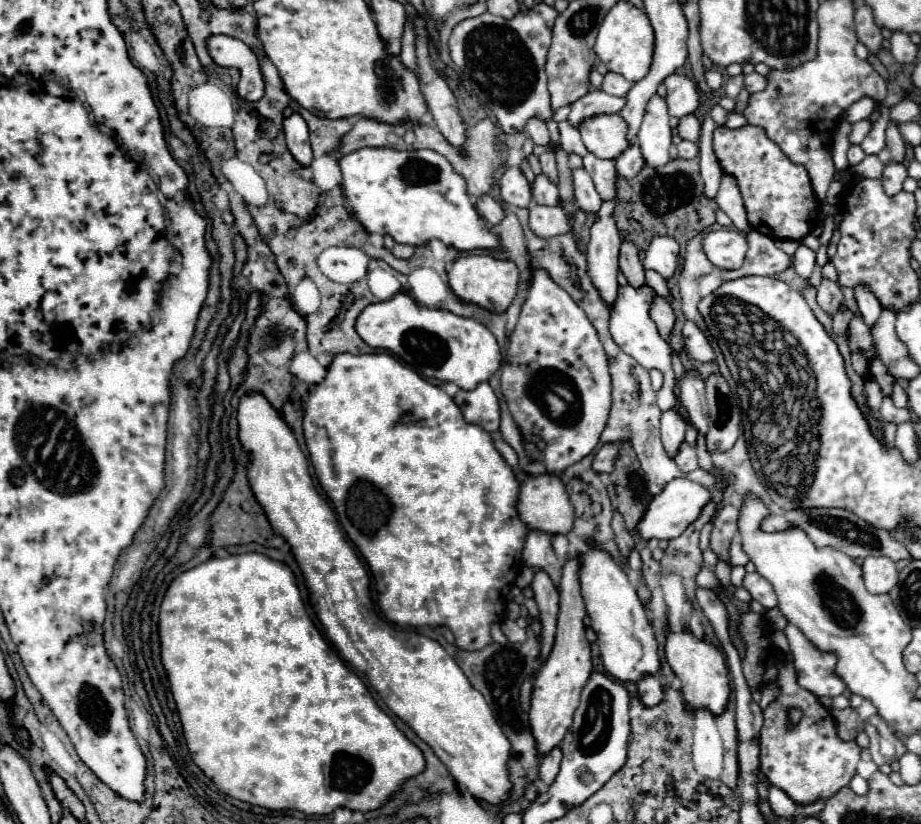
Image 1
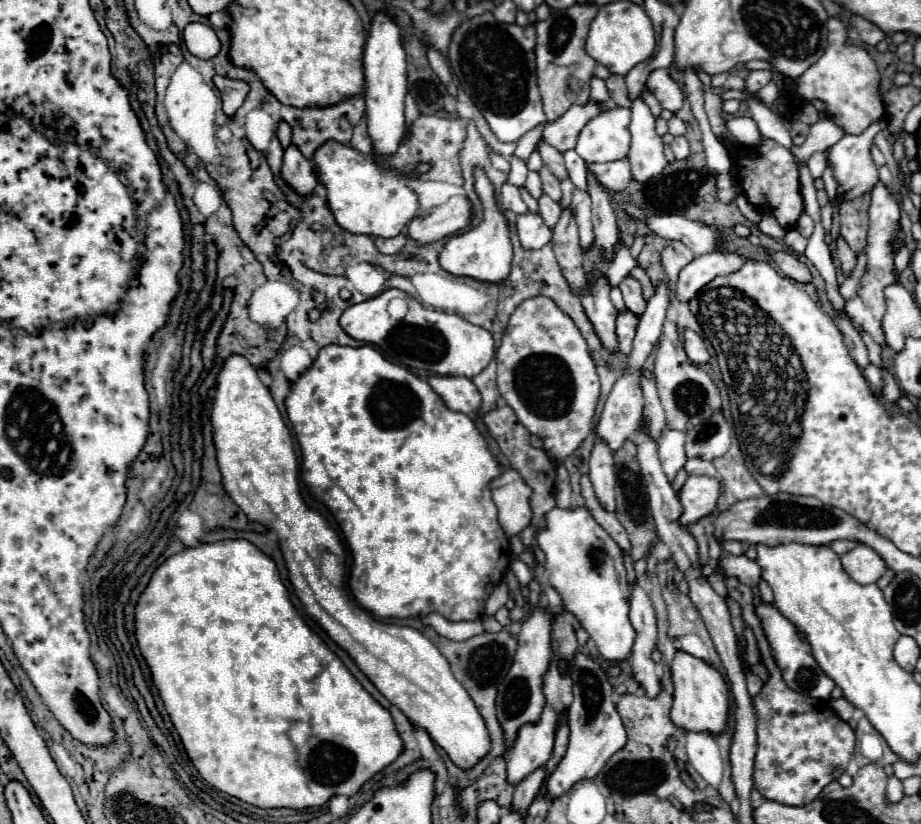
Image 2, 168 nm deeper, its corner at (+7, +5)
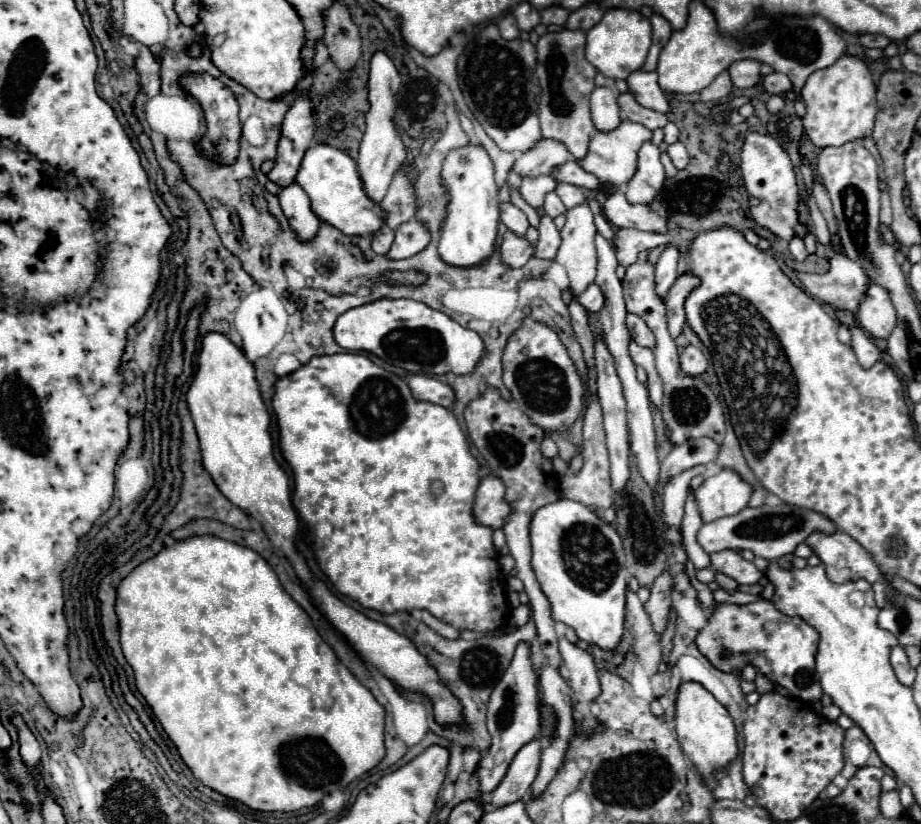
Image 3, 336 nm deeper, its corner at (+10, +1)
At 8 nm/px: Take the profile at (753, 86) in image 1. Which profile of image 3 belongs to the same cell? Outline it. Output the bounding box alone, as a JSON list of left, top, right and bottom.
[763,73,791,95]

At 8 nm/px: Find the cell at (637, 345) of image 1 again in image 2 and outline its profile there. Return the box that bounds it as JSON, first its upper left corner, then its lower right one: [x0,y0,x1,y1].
[616,311,640,353]

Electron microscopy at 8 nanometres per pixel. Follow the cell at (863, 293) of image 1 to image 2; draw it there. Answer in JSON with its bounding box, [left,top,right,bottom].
[836,237,856,275]

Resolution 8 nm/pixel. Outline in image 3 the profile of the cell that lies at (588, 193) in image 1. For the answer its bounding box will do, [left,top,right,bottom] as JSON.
[555,203,595,295]

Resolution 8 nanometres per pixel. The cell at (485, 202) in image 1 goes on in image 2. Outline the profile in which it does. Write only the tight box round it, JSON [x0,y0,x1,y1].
[408,195,472,245]

